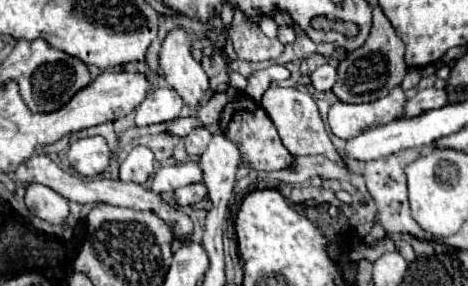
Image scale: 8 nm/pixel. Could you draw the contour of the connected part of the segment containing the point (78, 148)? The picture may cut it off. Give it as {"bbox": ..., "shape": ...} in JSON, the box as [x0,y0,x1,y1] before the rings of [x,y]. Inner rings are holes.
{"bbox":[70,137,110,177],"shape":[[[86,137],[70,143],[70,165],[84,177],[96,177],[106,171],[110,161],[110,149],[102,137]]]}

